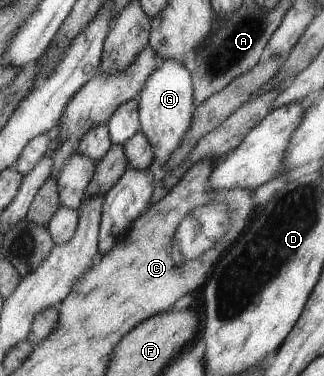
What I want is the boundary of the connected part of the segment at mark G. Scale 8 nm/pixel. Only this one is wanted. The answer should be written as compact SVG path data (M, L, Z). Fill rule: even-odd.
M167 58L161 67L147 79L141 94L138 96L141 130L154 145L156 161L161 167L169 157L182 145L194 119L194 80L192 73L178 60Z

